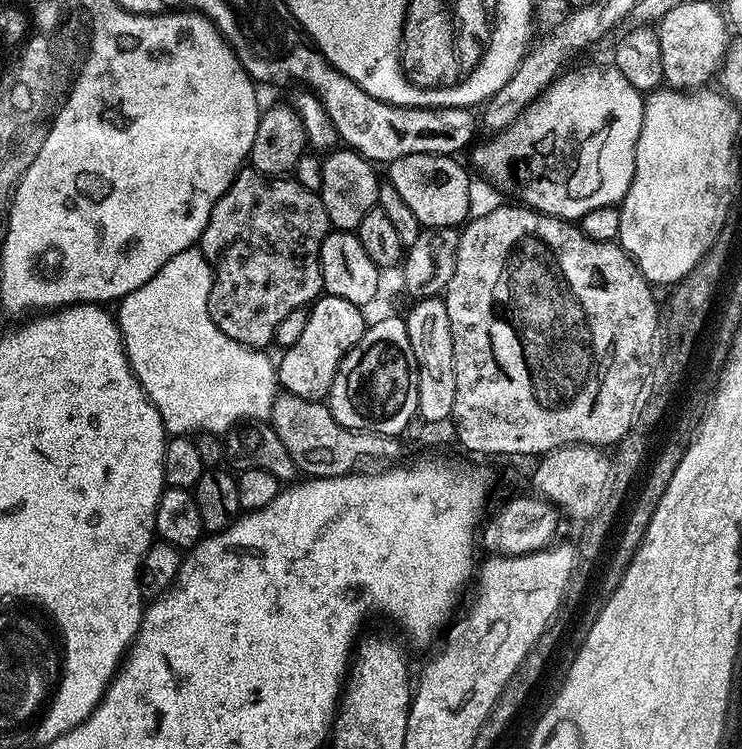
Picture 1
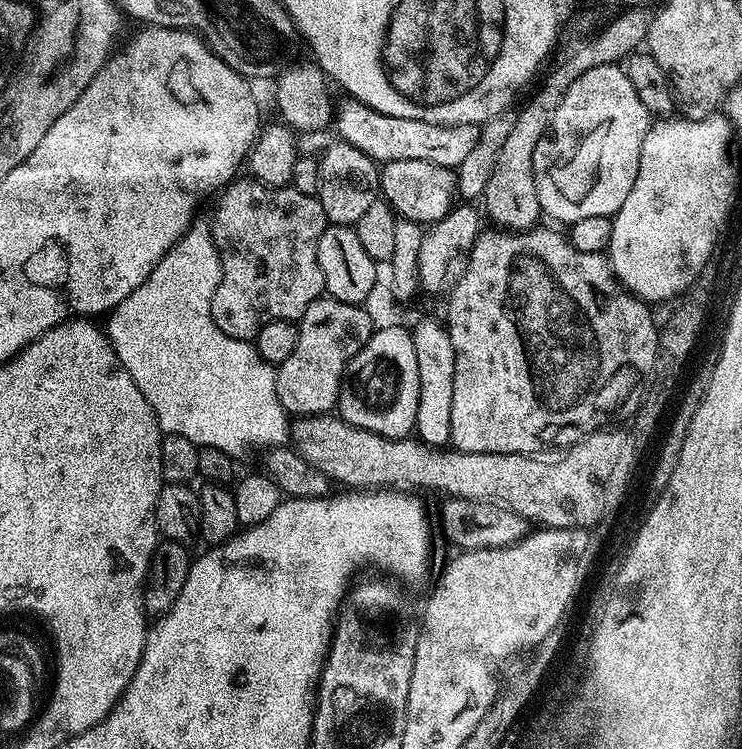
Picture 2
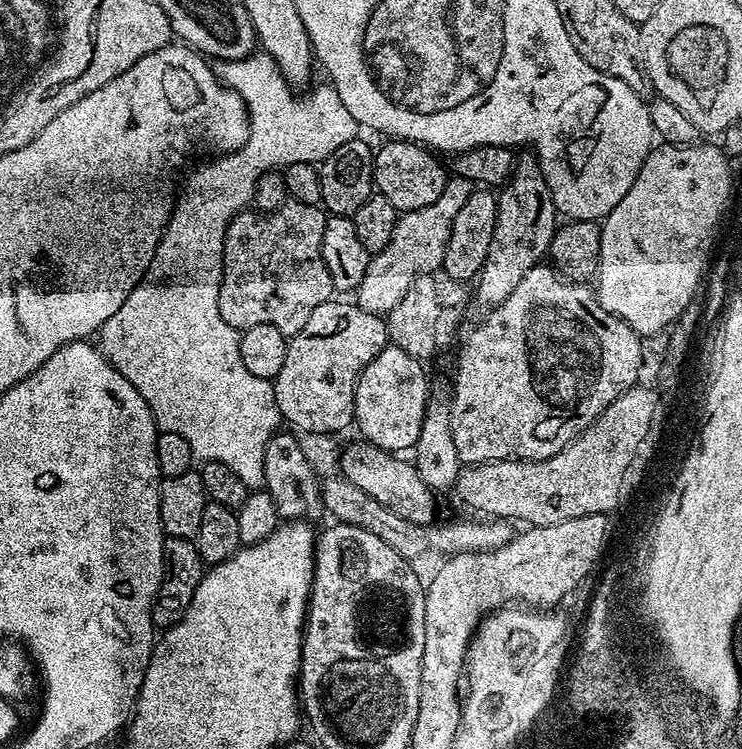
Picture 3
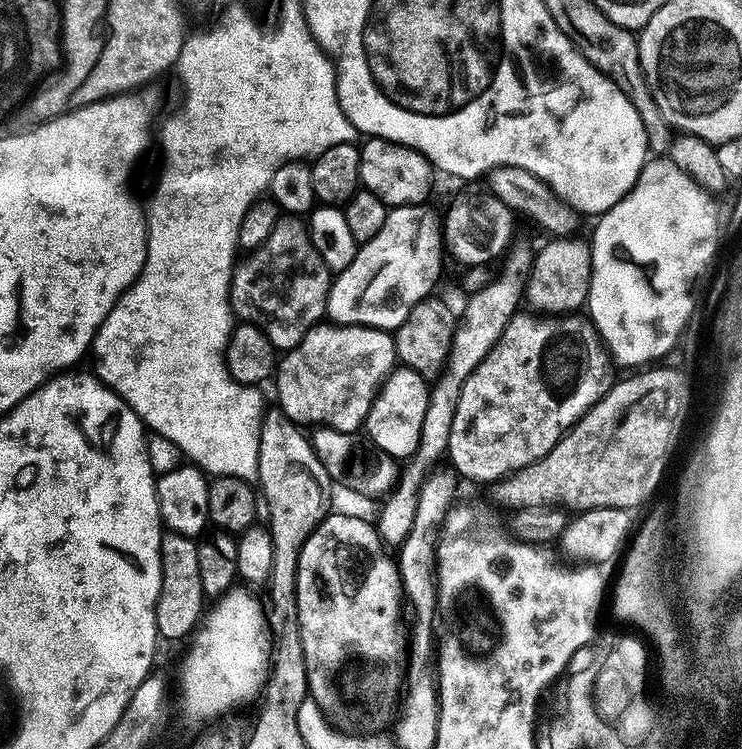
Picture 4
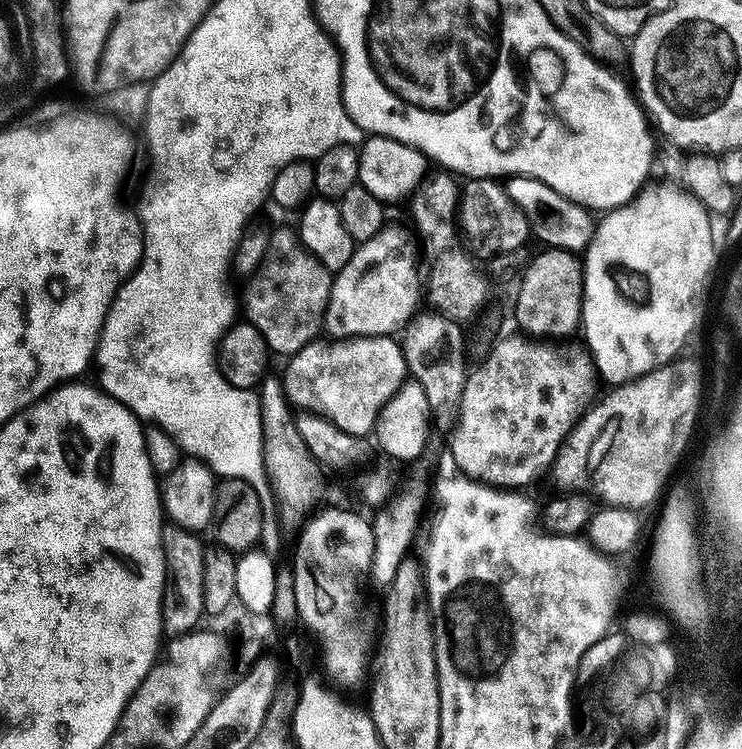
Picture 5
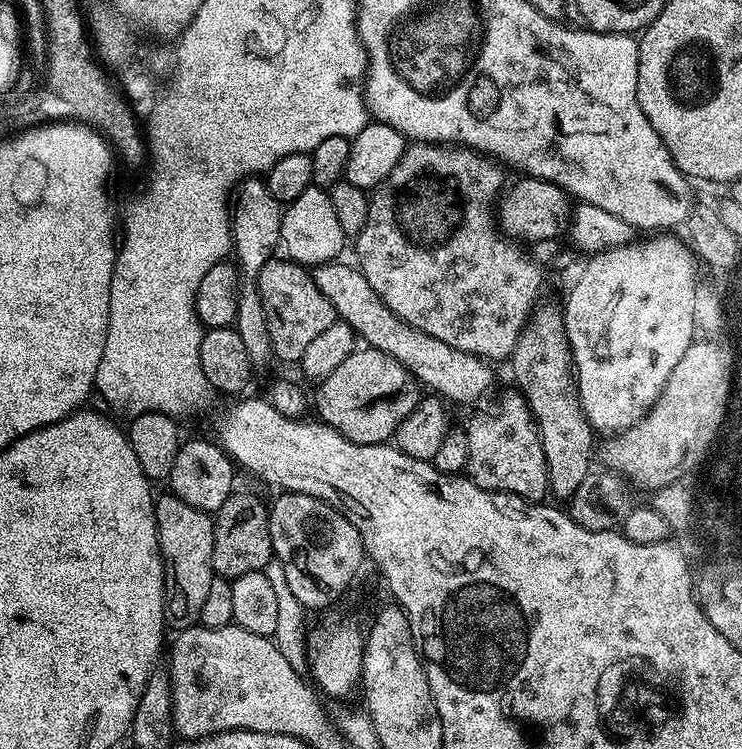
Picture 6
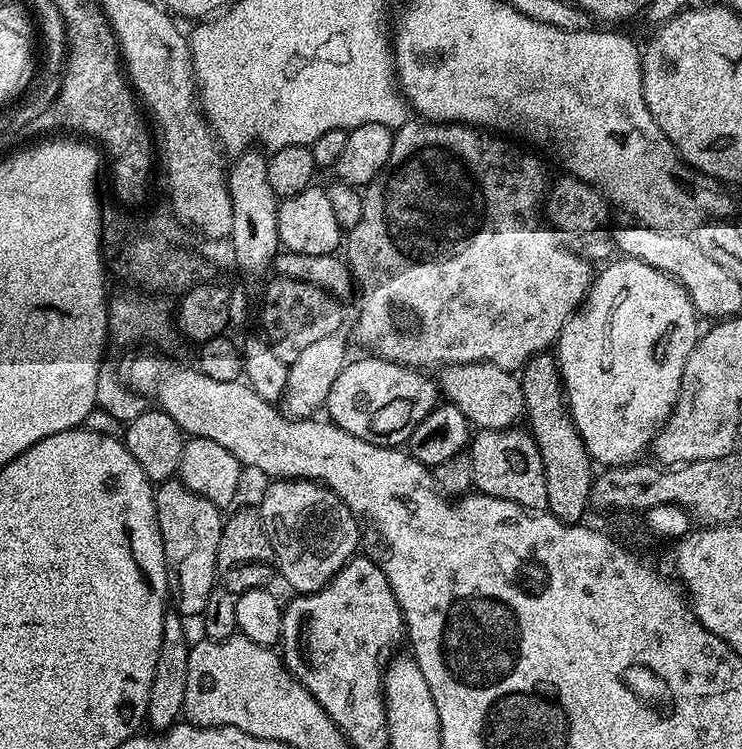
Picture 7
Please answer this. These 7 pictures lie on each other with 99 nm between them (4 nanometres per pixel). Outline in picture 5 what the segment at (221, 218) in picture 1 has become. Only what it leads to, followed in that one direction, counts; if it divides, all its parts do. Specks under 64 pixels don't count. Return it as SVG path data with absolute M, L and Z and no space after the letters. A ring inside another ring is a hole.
M295 231L292 232L276 232L271 233L270 239L268 241L268 248L265 251L265 256L261 260L261 264L258 266L255 273L252 276L249 276L244 285L244 308L242 304L242 312L245 312L247 323L254 325L258 331L262 334L262 338L267 342L269 349L273 353L281 352L284 358L293 356L298 350L302 350L307 344L313 343L317 339L316 335L321 335L323 326L324 326L324 315L326 314L326 306L328 305L328 299L330 298L330 290L332 289L332 277L333 273L328 271L326 266L322 266L322 262L318 262L316 258L311 256L300 243L300 237Z

